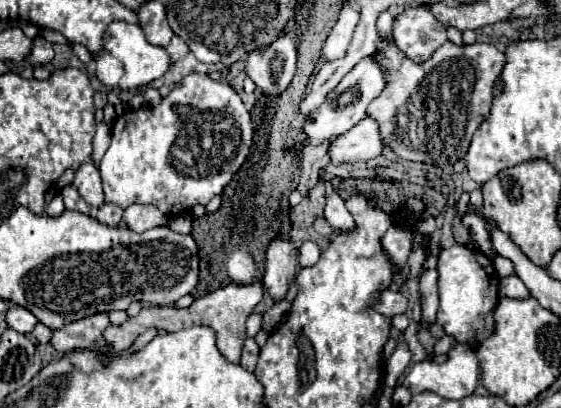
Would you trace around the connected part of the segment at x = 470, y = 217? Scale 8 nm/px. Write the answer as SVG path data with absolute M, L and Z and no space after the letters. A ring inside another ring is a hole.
M467 212L467 214L463 216L463 226L471 232L471 236L473 236L473 240L477 242L479 250L481 250L481 252L485 252L489 258L493 258L493 256L495 256L495 250L491 248L489 232L487 232L487 228L485 228L483 218L481 218L481 216L477 216L475 212Z

